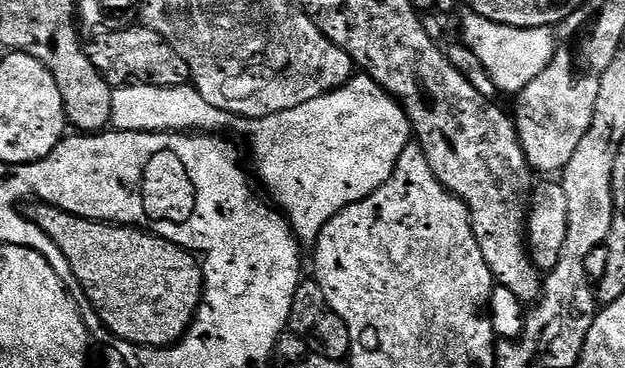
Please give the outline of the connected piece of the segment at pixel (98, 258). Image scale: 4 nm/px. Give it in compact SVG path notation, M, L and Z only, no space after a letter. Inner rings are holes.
M22 200L17 208L23 218L35 224L53 242L56 252L73 269L76 282L85 283L101 315L119 335L135 339L135 344L145 341L145 347L153 343L165 347L172 346L189 330L204 295L204 270L192 252L144 228L79 219L41 200Z

